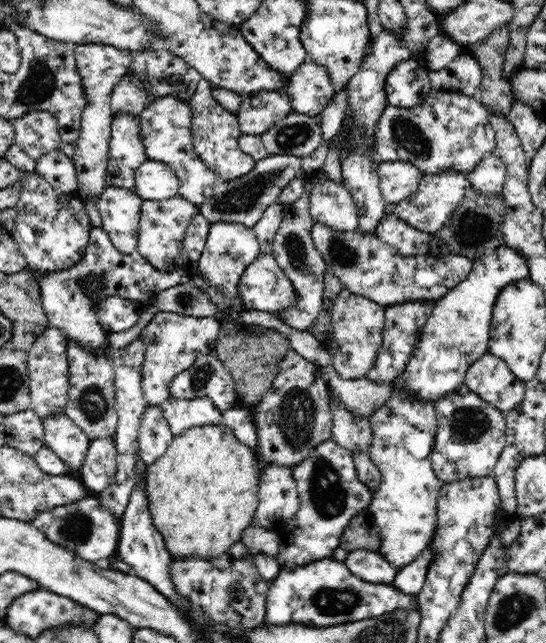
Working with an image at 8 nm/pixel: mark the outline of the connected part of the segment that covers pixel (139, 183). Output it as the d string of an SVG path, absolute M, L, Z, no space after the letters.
M146 160L136 168L134 191L142 200L166 200L179 195L180 181L163 162Z

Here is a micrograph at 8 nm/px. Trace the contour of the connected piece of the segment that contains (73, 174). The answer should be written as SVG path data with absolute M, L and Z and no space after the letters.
M61 149L47 152L37 160L35 172L63 194L74 195L78 186L76 167Z

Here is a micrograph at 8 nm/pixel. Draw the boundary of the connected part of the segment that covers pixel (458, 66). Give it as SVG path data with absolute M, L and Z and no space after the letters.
M471 53L458 55L446 68L430 70L428 78L432 90L454 91L474 96L481 85L483 70Z

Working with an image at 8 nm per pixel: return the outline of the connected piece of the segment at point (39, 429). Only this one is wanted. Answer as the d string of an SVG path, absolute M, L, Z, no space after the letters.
M32 408L5 415L3 425L6 431L6 446L29 455L35 455L45 447L42 418Z

